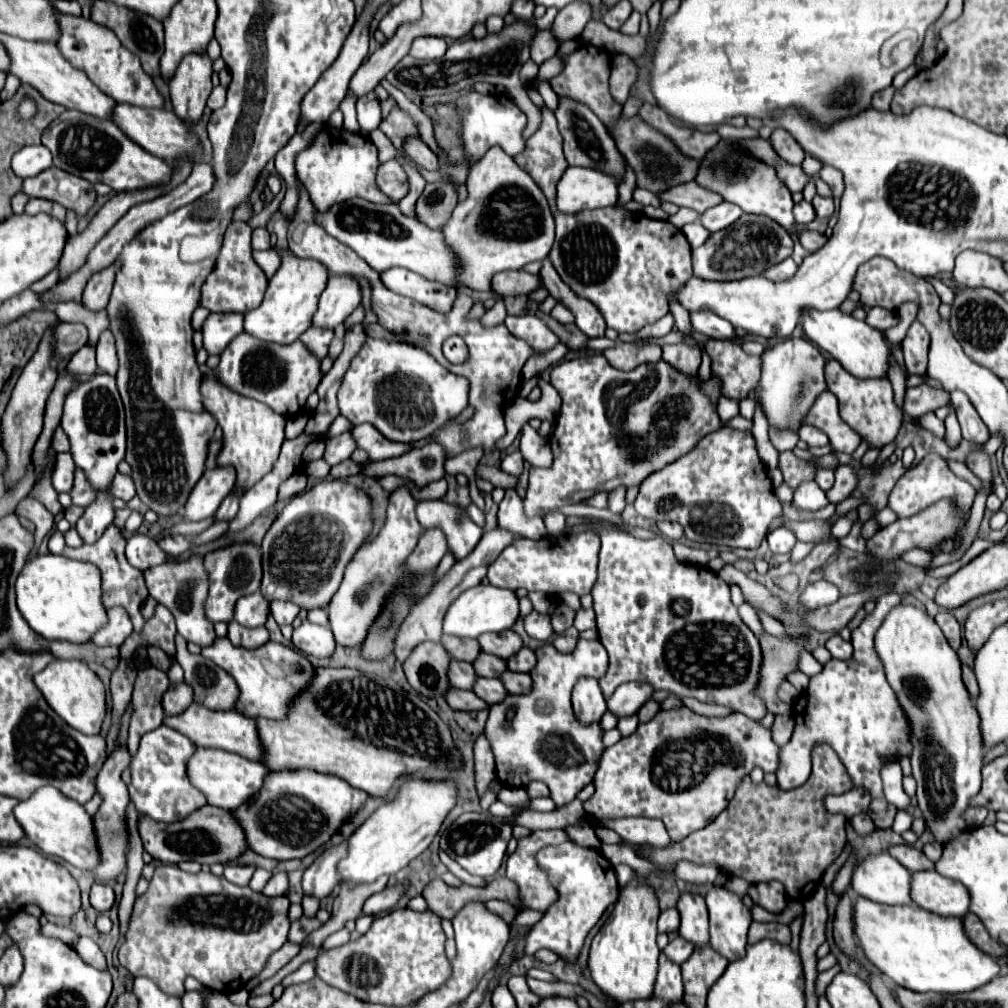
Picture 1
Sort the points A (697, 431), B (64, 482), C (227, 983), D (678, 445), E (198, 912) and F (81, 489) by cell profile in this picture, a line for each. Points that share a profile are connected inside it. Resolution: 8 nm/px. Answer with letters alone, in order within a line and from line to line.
A D
B
C E
F

